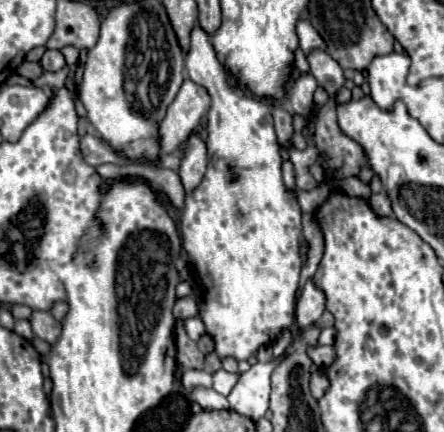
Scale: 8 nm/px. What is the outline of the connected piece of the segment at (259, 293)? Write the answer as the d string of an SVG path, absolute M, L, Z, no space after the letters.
M196 25L192 29L190 53L186 55L188 77L206 87L212 95L212 107L208 113L208 169L202 183L186 195L186 207L180 219L182 247L186 249L194 267L196 279L204 291L200 301L200 317L206 325L206 333L214 339L220 359L234 357L244 361L262 345L272 343L284 327L294 323L294 305L298 291L298 277L302 267L300 235L302 235L302 211L296 197L286 189L282 181L282 155L272 125L270 107L244 93L236 93L226 83L226 73L216 57L210 37Z

